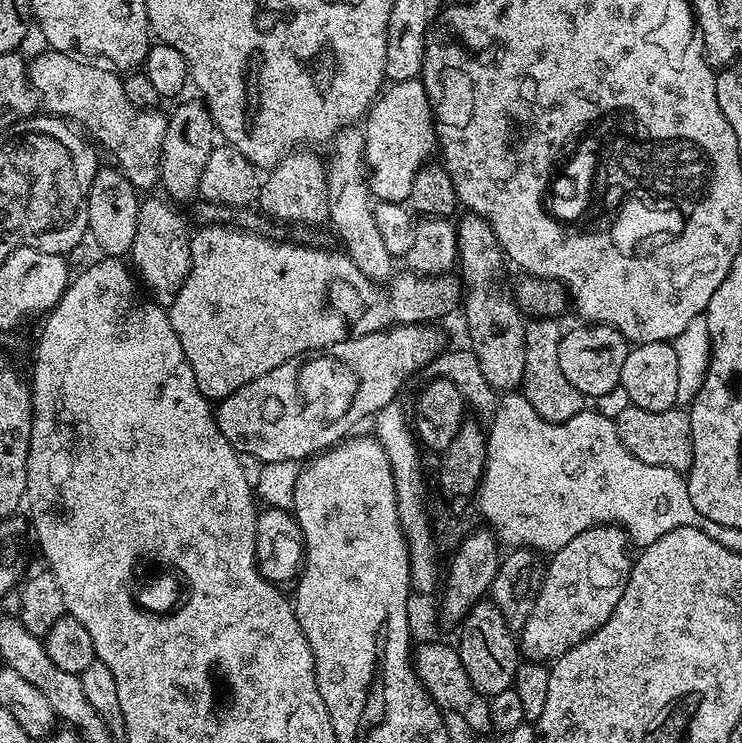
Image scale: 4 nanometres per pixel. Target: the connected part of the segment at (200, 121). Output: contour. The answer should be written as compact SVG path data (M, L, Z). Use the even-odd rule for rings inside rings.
M181 99L173 112L167 113L168 125L166 138L162 142L164 157L160 159L160 184L172 196L185 196L186 199L197 199L200 190L202 170L210 158L218 140L216 124L208 113L208 106L203 99ZM184 100L184 101L183 101ZM216 140L216 141L215 141Z

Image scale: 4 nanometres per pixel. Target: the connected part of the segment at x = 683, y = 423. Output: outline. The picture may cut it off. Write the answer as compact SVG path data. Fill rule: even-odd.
M629 406L618 414L615 421L616 433L620 436L622 446L626 446L626 450L631 456L638 458L638 462L650 466L666 466L681 474L687 473L692 467L692 417L683 407L675 406L662 413L654 413Z

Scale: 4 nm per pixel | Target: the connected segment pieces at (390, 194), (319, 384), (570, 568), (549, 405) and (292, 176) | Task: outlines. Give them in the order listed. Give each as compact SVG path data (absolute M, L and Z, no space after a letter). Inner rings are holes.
M415 80L389 83L380 95L372 101L368 115L362 121L362 135L364 141L363 163L366 165L366 183L373 197L377 201L403 205L410 194L410 186L416 177L416 171L423 168L431 152L438 148L436 135L436 121L432 115L432 104L424 89L424 81Z
M432 324L393 325L382 331L355 336L340 343L334 343L306 359L284 363L282 366L275 367L274 370L267 371L260 378L252 379L246 386L240 387L234 394L230 394L224 400L219 401L215 409L216 425L222 431L223 437L230 442L232 448L241 455L247 456L248 454L254 458L258 458L258 461L261 463L272 461L305 461L314 455L327 451L331 447L335 447L340 441L349 437L356 430L354 429L355 426L364 418L368 417L369 419L373 417L377 412L384 409L386 405L393 403L397 399L396 394L404 380L416 370L423 371L445 349L445 346L443 334Z
M597 526L588 528L578 538L566 542L566 546L557 548L551 553L548 569L543 569L538 591L531 601L530 607L523 617L524 629L518 632L518 647L525 657L532 662L555 662L562 654L566 654L578 642L582 642L590 634L594 634L614 614L614 606L618 606L618 598L626 590L626 582L632 573L633 553L628 553L630 541L628 533L619 526Z
M536 318L525 330L525 374L522 394L538 410L542 418L552 424L564 424L578 413L585 411L586 397L577 388L570 386L562 366L558 363L558 346L562 335L561 321L556 318Z
M308 150L289 151L273 165L270 174L261 181L257 200L260 207L270 216L286 222L300 224L323 224L329 219L331 202L327 192L326 169L323 159Z

